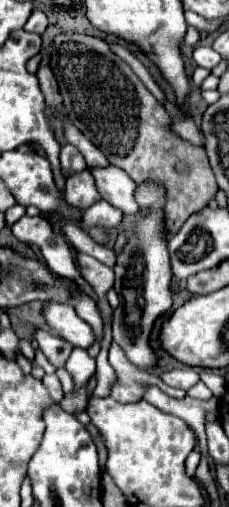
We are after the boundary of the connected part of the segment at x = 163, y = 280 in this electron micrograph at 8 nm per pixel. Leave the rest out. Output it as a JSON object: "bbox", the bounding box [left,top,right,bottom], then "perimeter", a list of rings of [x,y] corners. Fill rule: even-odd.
{"bbox":[112,180,172,368],"perimeter":[[[144,180],[144,184],[136,184],[134,200],[138,204],[138,212],[122,216],[118,226],[126,234],[126,244],[120,248],[114,266],[114,288],[120,298],[120,306],[114,310],[112,334],[114,342],[120,344],[134,366],[148,368],[156,364],[156,356],[148,344],[152,324],[172,306],[172,268],[166,250],[168,232],[164,232],[164,216],[160,216],[160,212],[164,212],[164,188],[160,188],[156,180]]]}

